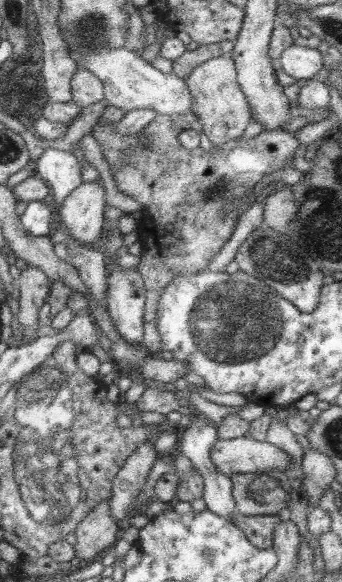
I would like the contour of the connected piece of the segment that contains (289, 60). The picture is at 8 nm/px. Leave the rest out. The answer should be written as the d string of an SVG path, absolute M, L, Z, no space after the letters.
M289 45L278 59L284 73L297 80L312 80L326 63L323 48Z

